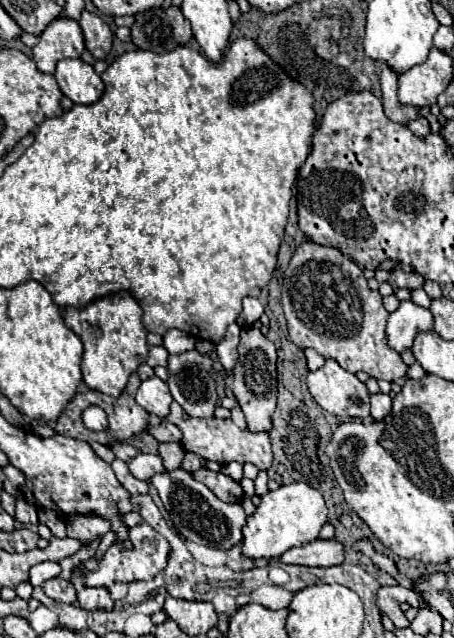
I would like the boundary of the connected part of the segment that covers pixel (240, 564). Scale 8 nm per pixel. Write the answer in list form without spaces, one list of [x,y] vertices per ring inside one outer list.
[[[242,544],[232,546],[226,554],[228,554],[226,566],[230,566],[232,570],[252,570],[254,568],[254,560],[242,554]]]

